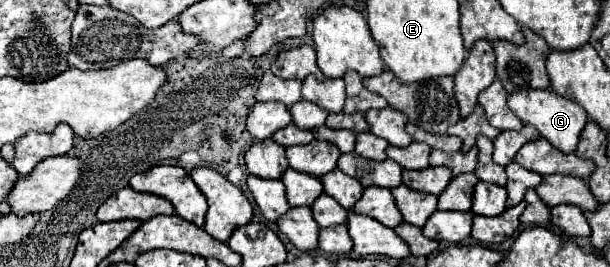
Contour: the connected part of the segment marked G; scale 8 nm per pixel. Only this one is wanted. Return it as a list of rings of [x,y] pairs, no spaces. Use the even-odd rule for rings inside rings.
[[[520,90],[518,94],[508,96],[508,106],[524,124],[534,126],[542,138],[546,138],[554,148],[562,150],[564,154],[572,154],[576,150],[580,132],[588,122],[588,116],[582,106],[568,98],[562,98],[554,90]]]

